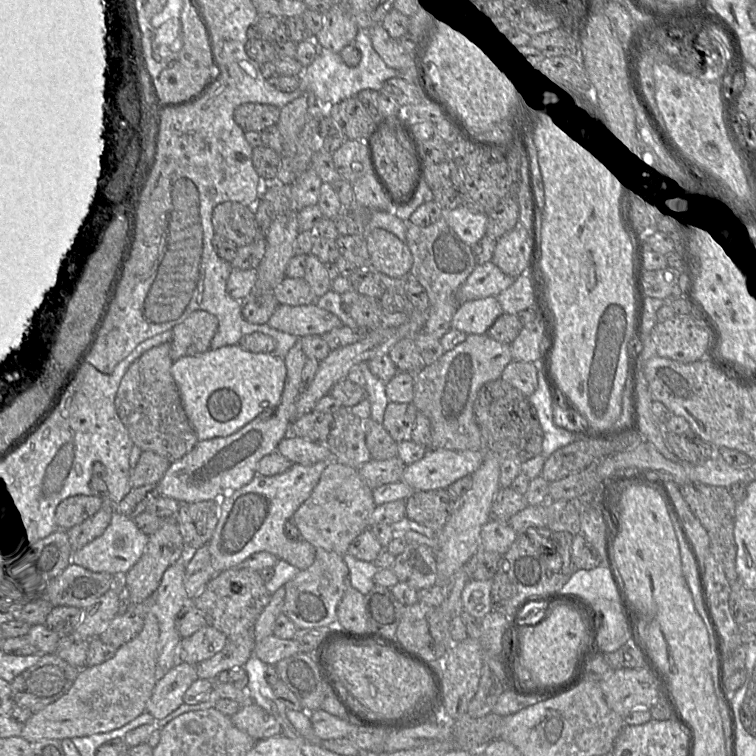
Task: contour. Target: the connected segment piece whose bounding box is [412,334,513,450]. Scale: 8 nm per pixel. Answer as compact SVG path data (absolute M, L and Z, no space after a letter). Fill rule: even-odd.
M467 334L463 342L414 374L412 403L431 423L429 449L484 450L473 412L474 401L480 388L499 379L512 360L510 344L498 342L487 334Z

